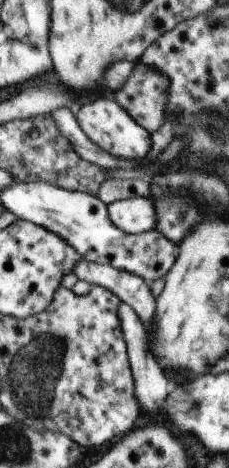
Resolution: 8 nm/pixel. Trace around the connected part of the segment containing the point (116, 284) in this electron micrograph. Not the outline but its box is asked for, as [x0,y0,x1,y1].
[73,259,155,330]

